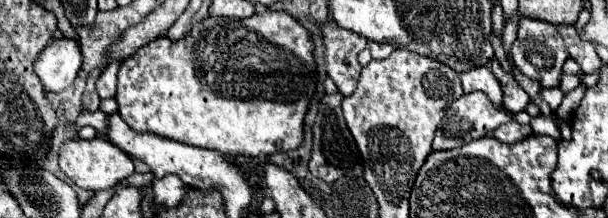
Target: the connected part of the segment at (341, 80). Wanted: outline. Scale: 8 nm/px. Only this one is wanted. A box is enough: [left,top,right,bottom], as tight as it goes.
[323,20,367,96]

